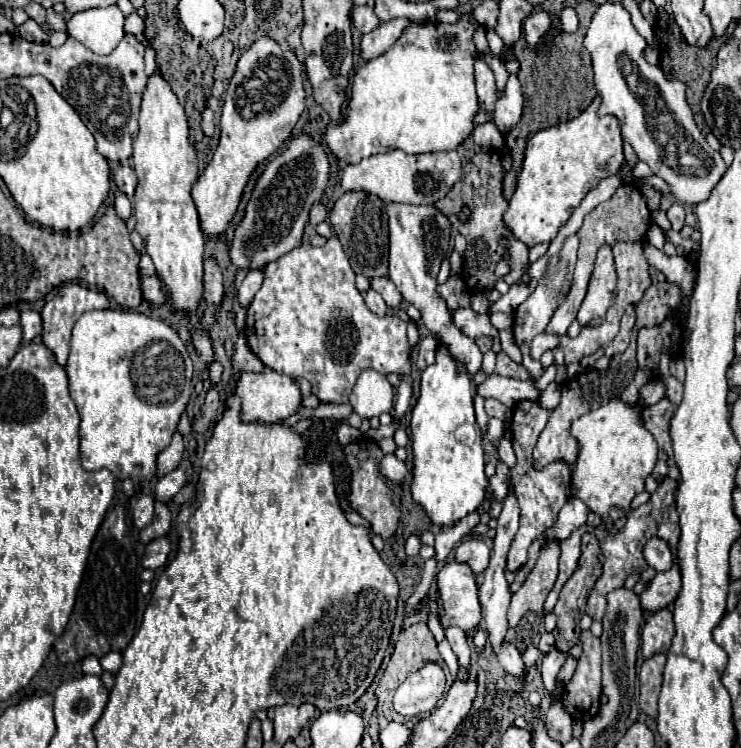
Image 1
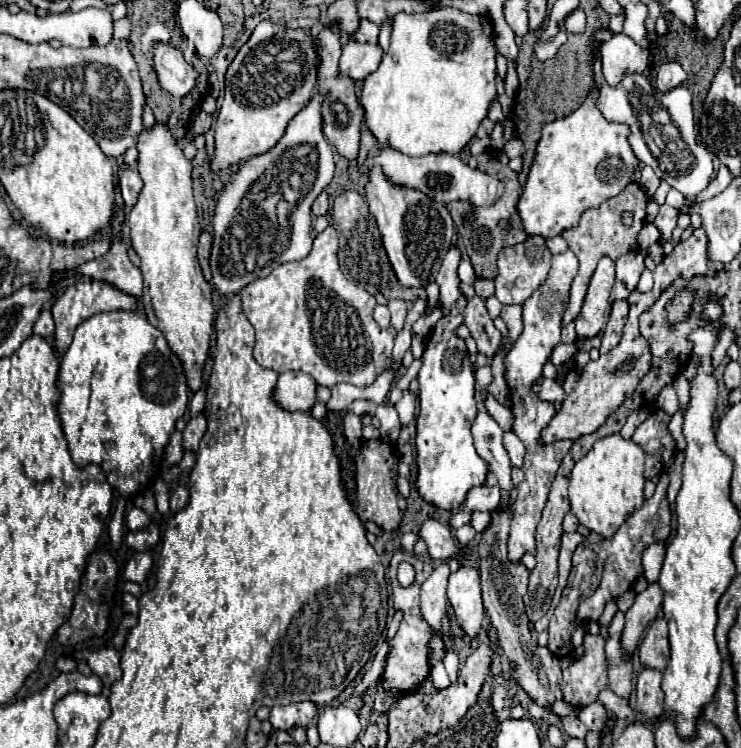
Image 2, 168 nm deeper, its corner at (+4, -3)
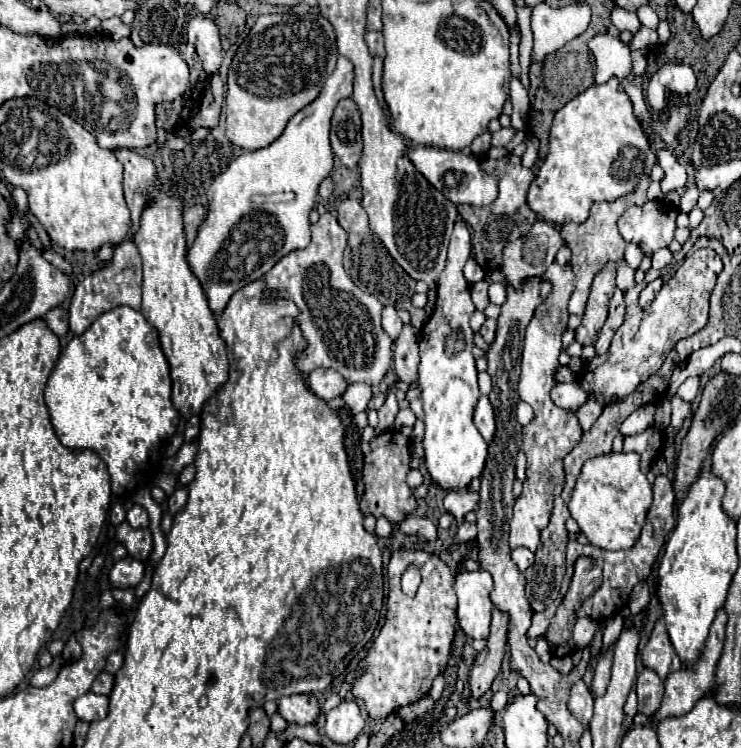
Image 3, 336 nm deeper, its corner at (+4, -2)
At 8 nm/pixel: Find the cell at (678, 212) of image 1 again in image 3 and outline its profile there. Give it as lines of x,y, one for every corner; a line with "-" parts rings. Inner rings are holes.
665,201
629,207
619,217
619,231
627,243
637,243
643,253
655,253
673,241
679,209

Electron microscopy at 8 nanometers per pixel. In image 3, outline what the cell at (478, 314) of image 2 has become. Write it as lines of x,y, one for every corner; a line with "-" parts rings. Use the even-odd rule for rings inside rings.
485,319
485,323
483,323
483,327
481,327
481,335
483,335
483,339
485,339
485,343
493,343
495,341
495,329
497,329
497,321
495,319

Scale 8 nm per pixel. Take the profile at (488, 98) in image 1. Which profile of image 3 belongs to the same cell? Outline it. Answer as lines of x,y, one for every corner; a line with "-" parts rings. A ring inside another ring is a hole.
485,131
483,135
479,135
479,137
471,143
471,151
473,151
477,157
485,155
489,147
491,147
491,133
489,133
489,131

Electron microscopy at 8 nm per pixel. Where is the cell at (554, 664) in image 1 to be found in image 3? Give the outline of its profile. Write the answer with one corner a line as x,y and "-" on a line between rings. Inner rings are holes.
579,679
571,687
571,697
569,697
569,711
577,721
581,721
585,727
593,715
593,695
589,693
589,687
585,685
583,679

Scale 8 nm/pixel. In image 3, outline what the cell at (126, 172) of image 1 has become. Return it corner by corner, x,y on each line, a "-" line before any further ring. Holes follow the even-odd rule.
117,149
115,155
117,155
117,159
121,161
121,165
125,169
123,191
125,191
127,207
131,211
133,231
137,231
141,211
143,211
145,203
147,203
147,185
159,181
157,169
155,169
153,161
137,155
131,149

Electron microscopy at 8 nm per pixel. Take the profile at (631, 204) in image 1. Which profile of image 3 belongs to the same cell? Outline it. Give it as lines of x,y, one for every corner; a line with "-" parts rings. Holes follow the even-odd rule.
649,177
641,179
639,185
635,187
635,191
619,197
617,201
603,201
603,203
593,203
591,207
591,213
587,217
585,223
567,223
561,227
561,237
563,241
569,245
573,257
571,257
571,265
573,265
573,271
577,275
577,283
575,283
575,291
569,299
569,313
573,315
583,315
585,311
585,303
587,303
587,295
589,295
589,287
591,287
591,281
593,277
597,275
597,271
607,263
607,261
621,261
623,259
623,253
625,253
625,239
621,237
621,233
617,231
617,219
621,217
621,213
631,207
631,205
645,205
647,203
647,197
645,197
645,191
649,187

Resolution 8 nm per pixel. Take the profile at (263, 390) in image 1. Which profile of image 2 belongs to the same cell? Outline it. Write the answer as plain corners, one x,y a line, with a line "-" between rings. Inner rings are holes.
283,372
275,388
275,400
285,410
311,410
317,402
317,382
305,372

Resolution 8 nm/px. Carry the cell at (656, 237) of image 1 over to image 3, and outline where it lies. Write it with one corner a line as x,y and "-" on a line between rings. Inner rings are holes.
659,249
653,253
653,269
663,269
665,265
671,263
671,251
669,249

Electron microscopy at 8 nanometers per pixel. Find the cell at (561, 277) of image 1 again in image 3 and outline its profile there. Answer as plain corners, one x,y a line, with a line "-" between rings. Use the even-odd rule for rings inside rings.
553,263
543,275
543,279
551,285
551,293
541,303
541,307
535,309
535,315
527,325
527,333
523,341
523,357
521,357
521,377
517,385
519,399
533,407
535,417
529,425
523,427
523,451
527,455
527,481
523,483
521,497
513,505
513,521
511,521
511,535
509,535
511,549
527,547
531,551
537,549
539,533
549,521
553,499
563,489
563,481
565,481
563,457
579,443
579,437
583,435
577,415
569,415
565,409
559,409
549,397
549,391
555,385
553,369
559,365
561,335
567,329
567,317
569,317
567,301
575,289
575,273
571,269
571,263
567,265

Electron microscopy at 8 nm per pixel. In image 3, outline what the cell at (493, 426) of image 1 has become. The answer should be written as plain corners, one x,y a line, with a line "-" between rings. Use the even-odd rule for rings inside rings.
485,395
479,399
479,403
475,407
473,423
475,423
477,431
483,435
483,439
487,443
491,443
491,437
495,437
495,413
493,413
493,407

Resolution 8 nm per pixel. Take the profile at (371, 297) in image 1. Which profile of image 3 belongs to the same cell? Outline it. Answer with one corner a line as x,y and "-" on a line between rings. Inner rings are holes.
385,307
383,309
383,329
389,333
389,337
391,339
397,339
401,327
403,327
403,323
397,317
397,311
393,307

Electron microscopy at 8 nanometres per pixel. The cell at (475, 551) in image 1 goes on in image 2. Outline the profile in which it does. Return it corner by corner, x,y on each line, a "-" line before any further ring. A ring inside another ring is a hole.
425,520
421,530
419,530
419,536
425,540
427,550
433,558
447,560
453,556
457,558
461,554
459,546
455,544
455,538
449,534
447,524
441,524
437,520

